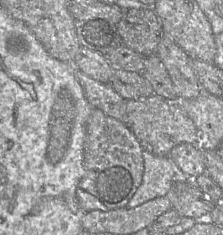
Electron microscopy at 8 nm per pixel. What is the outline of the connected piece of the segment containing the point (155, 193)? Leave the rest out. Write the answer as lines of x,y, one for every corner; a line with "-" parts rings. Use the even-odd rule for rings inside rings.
143,150
143,162
142,182
126,206
129,209
143,204
145,200
165,196
175,182
188,180
168,157

